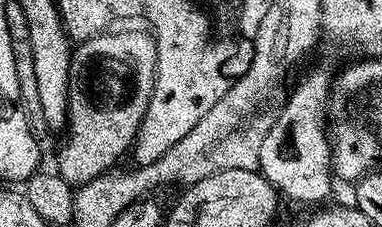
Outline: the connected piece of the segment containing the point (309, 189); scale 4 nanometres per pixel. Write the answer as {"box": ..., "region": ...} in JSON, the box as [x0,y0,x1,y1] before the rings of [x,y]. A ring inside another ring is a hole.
{"box":[259,70,335,204],"region":[[[313,70],[293,91],[289,94],[289,99],[285,102],[285,111],[282,112],[278,118],[274,117],[269,123],[269,128],[265,132],[265,139],[263,144],[259,148],[259,170],[264,174],[266,180],[271,183],[277,189],[278,195],[290,198],[293,202],[317,202],[313,204],[319,204],[323,198],[329,194],[329,189],[332,188],[333,182],[335,183],[335,175],[333,173],[333,148],[329,145],[327,137],[327,107],[329,104],[329,88],[331,85],[331,74],[328,74],[325,70]]]}

